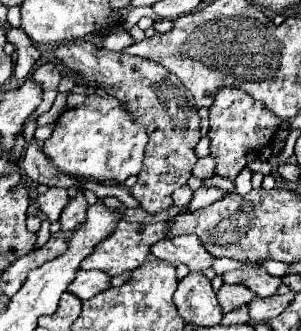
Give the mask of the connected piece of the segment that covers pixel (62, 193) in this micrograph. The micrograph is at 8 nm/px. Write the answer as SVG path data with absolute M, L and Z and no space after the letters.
M49 188L45 194L39 194L39 208L51 222L59 220L61 210L65 208L67 202L69 202L69 196L65 188Z

